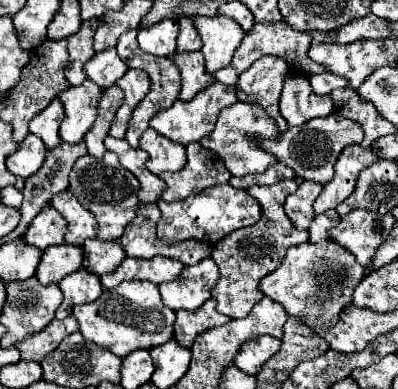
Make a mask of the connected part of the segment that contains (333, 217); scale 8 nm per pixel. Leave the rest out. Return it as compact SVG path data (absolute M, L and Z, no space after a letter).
M328 209L326 213L320 213L314 217L308 232L310 243L320 243L324 239L328 239L328 229L334 227L340 221L340 215L336 213L336 209Z

